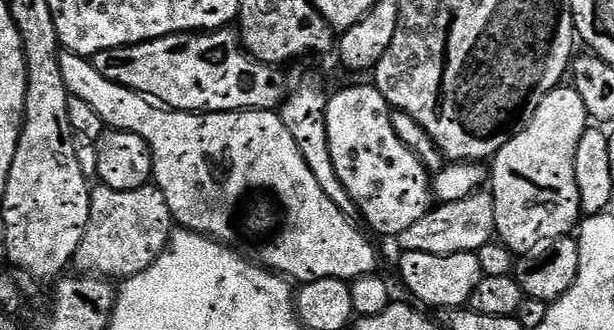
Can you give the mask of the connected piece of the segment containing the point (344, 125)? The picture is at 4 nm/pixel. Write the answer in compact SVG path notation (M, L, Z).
M372 83L353 84L329 96L327 142L331 142L331 162L335 162L339 182L347 186L360 219L365 219L379 235L397 237L434 207L431 173L395 134L391 109Z

